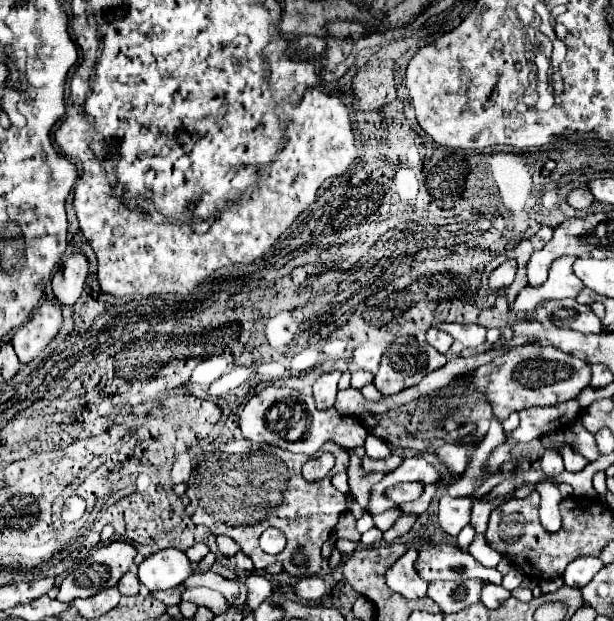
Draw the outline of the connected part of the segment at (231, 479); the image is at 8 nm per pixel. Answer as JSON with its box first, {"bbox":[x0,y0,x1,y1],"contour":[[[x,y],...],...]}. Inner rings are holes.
{"bbox":[186,439,350,577],"contour":[[[246,439],[220,445],[218,451],[206,455],[188,481],[186,495],[194,507],[194,525],[208,527],[212,535],[232,537],[236,543],[240,543],[242,551],[252,557],[258,571],[270,563],[280,561],[284,571],[294,577],[318,573],[323,565],[322,545],[330,537],[338,517],[346,511],[346,495],[336,491],[330,479],[336,473],[348,471],[350,461],[346,449],[332,440],[324,444],[323,452],[334,453],[336,465],[322,481],[310,483],[300,473],[302,465],[306,463],[306,455],[294,455],[270,445],[256,447]],[[268,527],[280,529],[288,539],[286,549],[278,555],[268,555],[258,545],[260,535]],[[298,553],[304,557],[304,565],[294,563],[294,555]]]}

